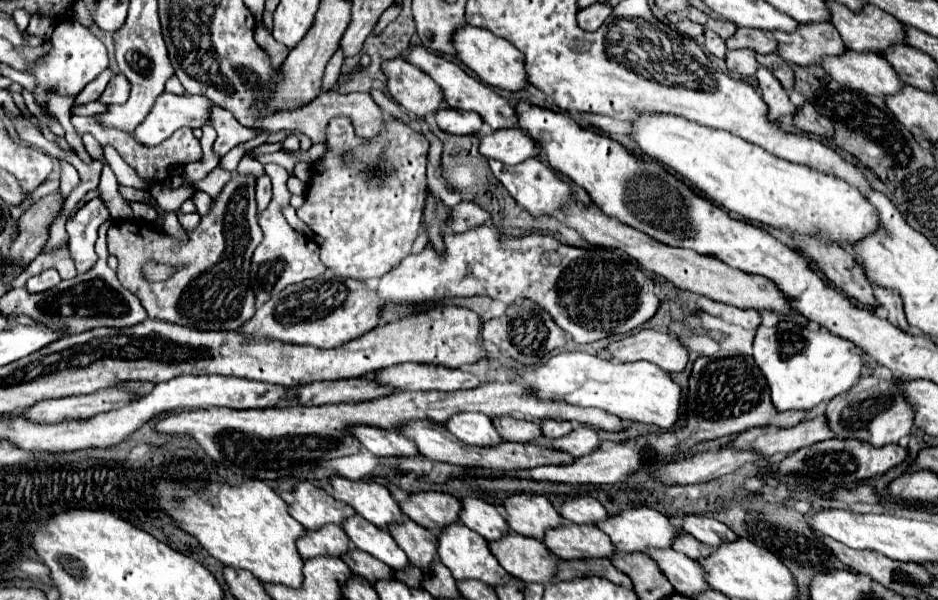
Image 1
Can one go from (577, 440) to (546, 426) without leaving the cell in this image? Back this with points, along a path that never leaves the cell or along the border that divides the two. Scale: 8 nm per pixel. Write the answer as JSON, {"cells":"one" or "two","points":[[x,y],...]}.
{"cells":"two","points":[[542,435],[545,435],[546,437],[552,439],[565,437],[566,435],[568,435],[568,433],[572,432],[572,429],[575,429],[576,425]]}

